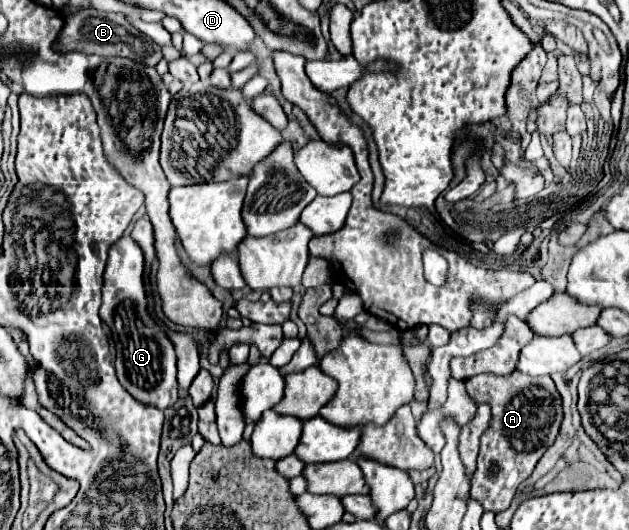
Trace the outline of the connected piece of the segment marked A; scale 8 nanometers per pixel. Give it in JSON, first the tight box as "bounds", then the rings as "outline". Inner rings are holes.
{"bounds":[466,370,564,512],"outline":[[[514,370],[508,376],[476,374],[476,376],[466,380],[466,390],[476,404],[490,404],[492,406],[492,424],[484,432],[484,436],[480,438],[478,468],[472,476],[472,498],[476,498],[484,506],[484,510],[502,512],[510,506],[520,482],[524,482],[532,474],[536,462],[554,444],[554,440],[560,432],[562,418],[564,418],[562,398],[560,398],[560,394],[558,394],[550,376],[536,376],[534,378],[534,376],[528,376],[528,374],[520,374],[520,370]],[[492,466],[498,466],[498,472],[492,472]]]}

